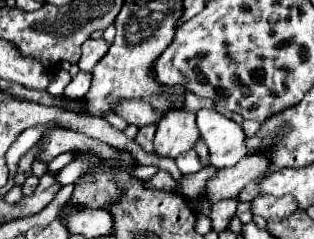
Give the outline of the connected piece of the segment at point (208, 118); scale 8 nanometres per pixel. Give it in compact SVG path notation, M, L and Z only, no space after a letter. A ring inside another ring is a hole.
M199 110L197 126L201 138L209 148L209 160L217 168L227 168L237 164L243 156L247 156L245 132L239 124L229 120L217 110Z

